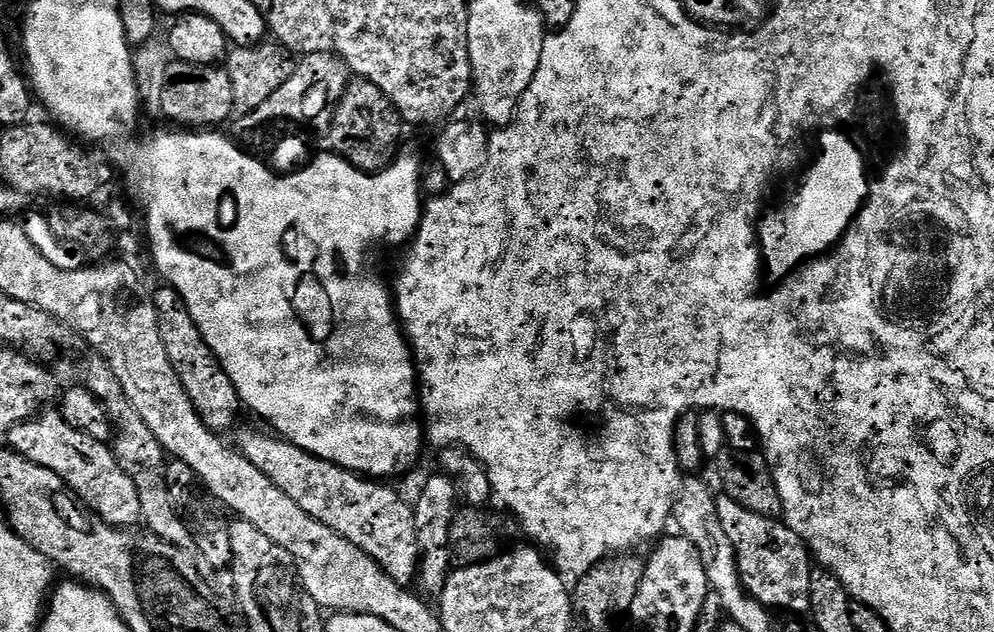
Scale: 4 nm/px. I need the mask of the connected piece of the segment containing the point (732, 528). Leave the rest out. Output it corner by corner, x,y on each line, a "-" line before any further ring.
726,494
717,497
717,512
720,516
720,523
726,535
732,542
736,550
739,572
743,580
746,591
755,597
761,605
770,610
782,608
800,614
811,611
811,576
814,569
814,562
808,545
800,535
794,530
790,530
788,525
782,520
774,520
762,517
760,514
754,514
753,511
746,510
737,500
730,499

